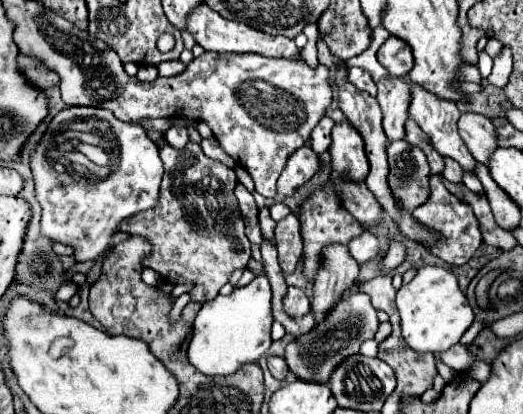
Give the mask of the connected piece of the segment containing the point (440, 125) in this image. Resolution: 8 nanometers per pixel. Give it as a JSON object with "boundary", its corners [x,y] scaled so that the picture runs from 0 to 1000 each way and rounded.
{"boundary":[[[790,200],[790,244],[786,244],[786,258],[782,258],[782,283],[793,287],[797,302],[820,326],[828,355],[847,379],[862,379],[862,384],[870,384],[885,403],[885,413],[908,418],[912,389],[904,384],[904,374],[897,370],[897,360],[889,355],[889,345],[885,345],[885,336],[878,331],[878,316],[874,316],[874,292],[878,292],[881,273],[878,273],[878,263],[874,263],[870,249],[847,244],[839,234],[828,234],[820,220],[813,220],[809,210],[801,210],[801,205]]]}

